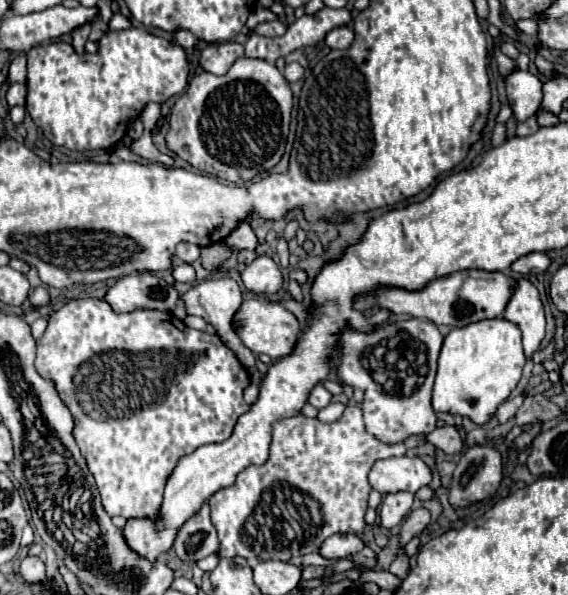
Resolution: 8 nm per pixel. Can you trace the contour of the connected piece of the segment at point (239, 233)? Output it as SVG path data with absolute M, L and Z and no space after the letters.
M239 223L231 231L231 235L227 239L223 239L223 243L229 245L231 249L237 249L237 251L243 251L243 249L251 249L253 251L257 247L257 237L255 237L255 233L253 233L249 223Z

